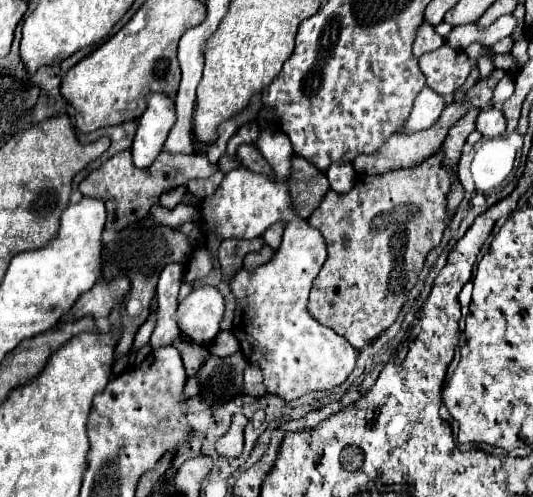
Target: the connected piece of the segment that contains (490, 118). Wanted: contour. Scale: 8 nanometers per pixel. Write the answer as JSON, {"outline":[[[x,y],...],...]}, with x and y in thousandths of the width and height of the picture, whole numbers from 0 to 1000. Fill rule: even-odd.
{"outline":[[[917,213],[917,217],[906,217],[899,225],[899,237],[895,237],[895,262],[910,274],[910,278],[929,278],[929,274],[940,274],[947,266],[947,233],[940,221]]]}

